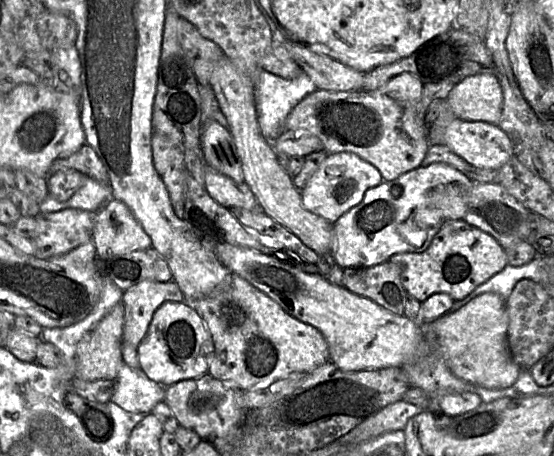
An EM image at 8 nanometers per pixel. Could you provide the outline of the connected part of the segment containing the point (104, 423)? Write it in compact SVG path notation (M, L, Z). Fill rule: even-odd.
M67 393L64 398L65 407L75 413L94 437L107 437L113 420L107 403L89 400L74 393Z

